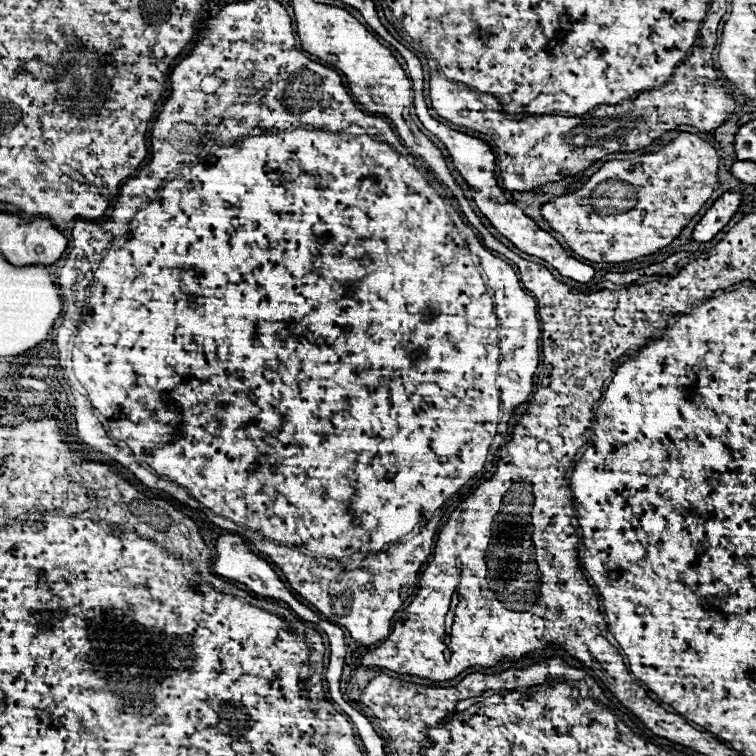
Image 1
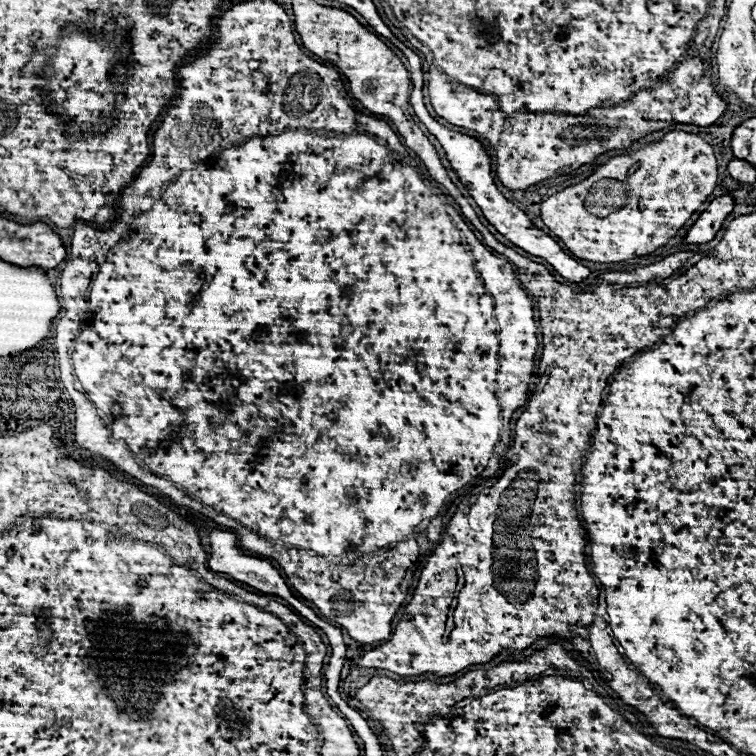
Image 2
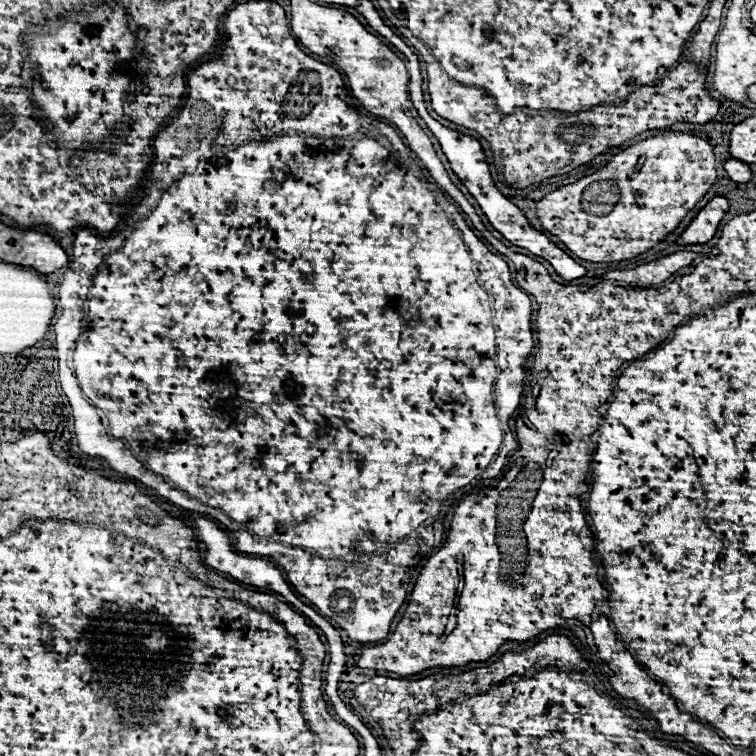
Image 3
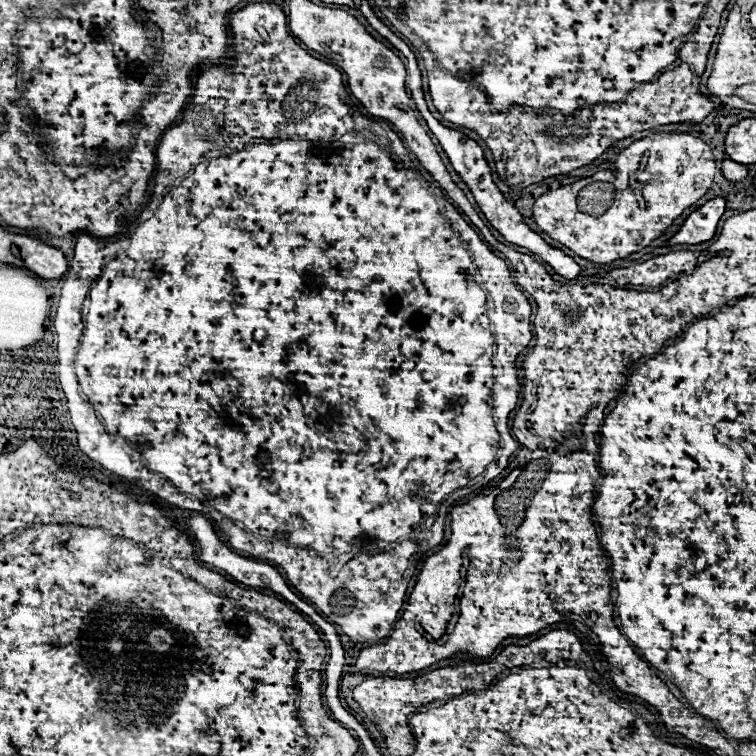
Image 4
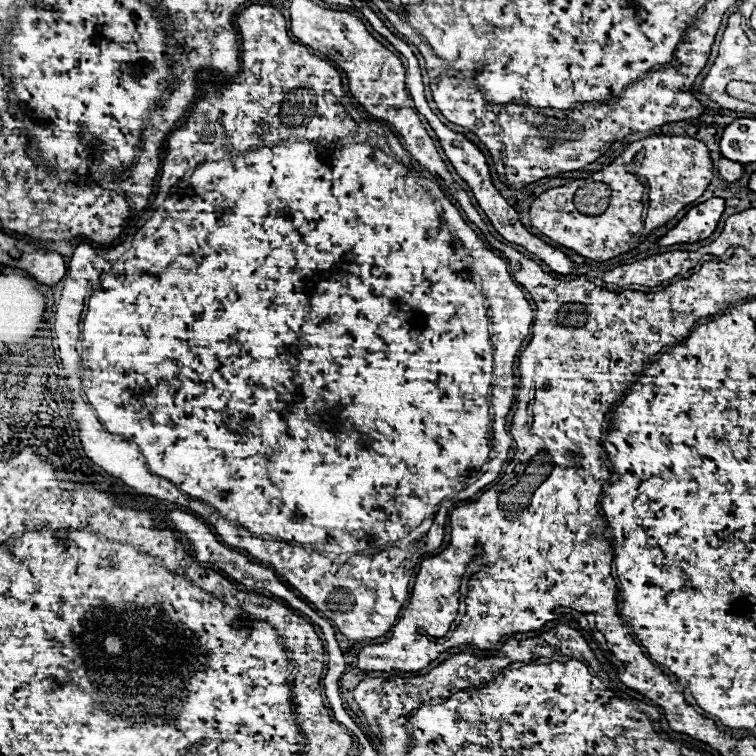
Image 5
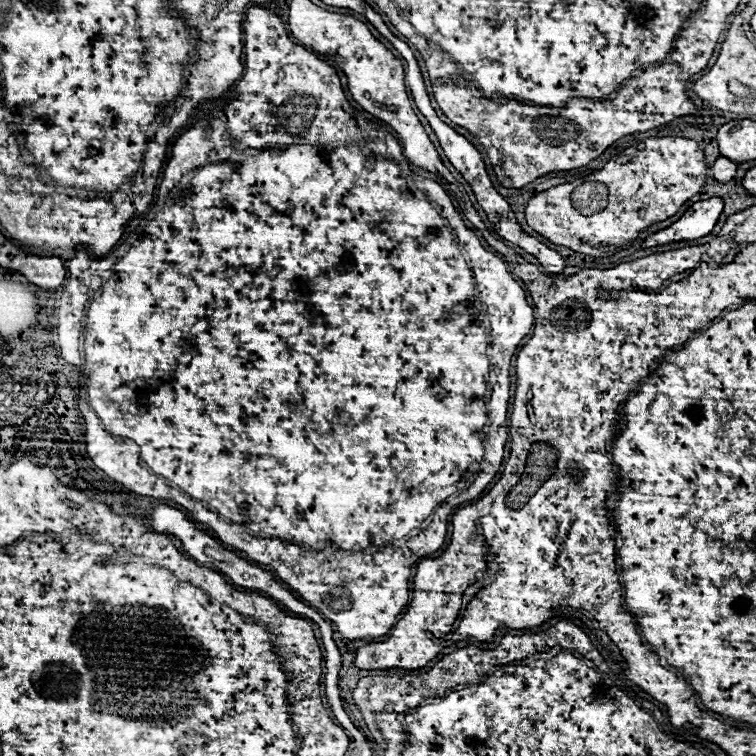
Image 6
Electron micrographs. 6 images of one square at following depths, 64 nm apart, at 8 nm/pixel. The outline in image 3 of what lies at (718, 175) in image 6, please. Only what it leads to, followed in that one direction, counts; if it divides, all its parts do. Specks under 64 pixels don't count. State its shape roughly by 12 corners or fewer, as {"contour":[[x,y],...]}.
{"contour":[[734,160],[724,162],[728,178],[748,182],[752,178],[750,166]]}

